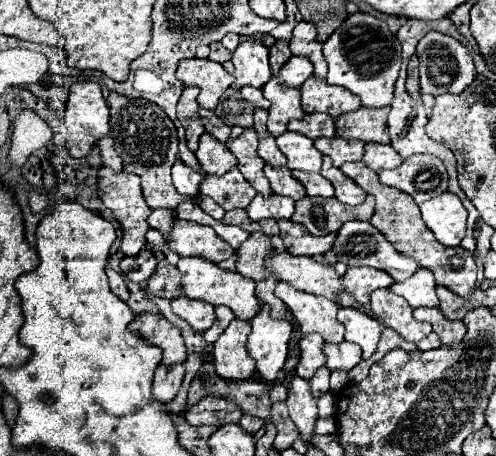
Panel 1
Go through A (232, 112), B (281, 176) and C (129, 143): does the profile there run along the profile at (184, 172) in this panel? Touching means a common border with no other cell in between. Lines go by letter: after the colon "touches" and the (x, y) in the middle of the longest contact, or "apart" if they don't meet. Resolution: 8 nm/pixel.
A: apart
B: apart
C: touches (172, 181)

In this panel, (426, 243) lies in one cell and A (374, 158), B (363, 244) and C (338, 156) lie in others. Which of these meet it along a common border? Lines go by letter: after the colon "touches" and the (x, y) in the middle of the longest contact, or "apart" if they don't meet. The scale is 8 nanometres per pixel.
A: touches (369, 167)
B: touches (393, 244)
C: touches (350, 161)

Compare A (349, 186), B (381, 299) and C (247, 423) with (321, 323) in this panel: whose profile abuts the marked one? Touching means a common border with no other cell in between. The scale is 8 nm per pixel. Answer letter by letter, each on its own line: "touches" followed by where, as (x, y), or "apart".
A: apart
B: apart
C: apart

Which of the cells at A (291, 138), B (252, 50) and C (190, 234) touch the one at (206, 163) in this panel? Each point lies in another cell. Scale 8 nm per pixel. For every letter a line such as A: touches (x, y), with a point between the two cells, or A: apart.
A: apart
B: apart
C: apart

